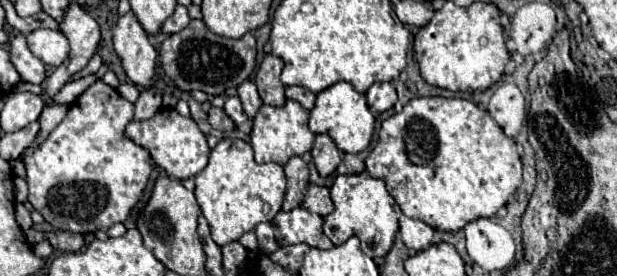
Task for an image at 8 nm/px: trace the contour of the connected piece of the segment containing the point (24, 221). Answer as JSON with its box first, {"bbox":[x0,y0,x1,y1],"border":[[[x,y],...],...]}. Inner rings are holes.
{"bbox":[16,202,32,230],"border":[[[16,202],[16,222],[22,230],[28,230],[32,226],[32,218],[30,218],[30,212],[24,208],[24,204]]]}

